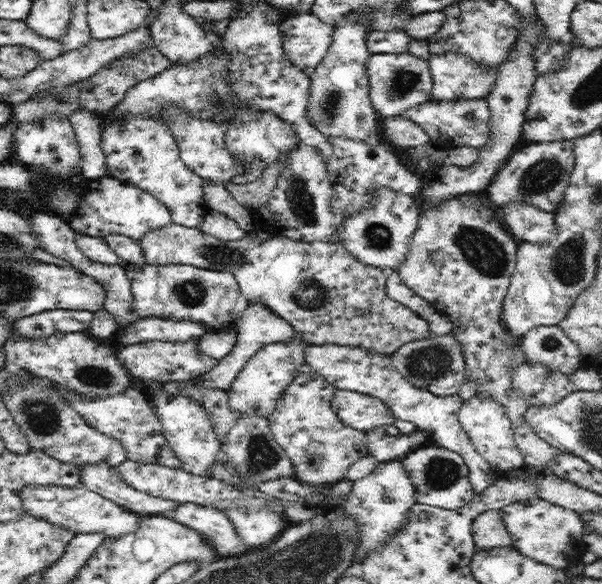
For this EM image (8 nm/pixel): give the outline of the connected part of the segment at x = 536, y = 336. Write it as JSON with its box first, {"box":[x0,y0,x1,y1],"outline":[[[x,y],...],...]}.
{"box":[521,325,583,374],"outline":[[[538,325],[521,337],[530,362],[542,362],[572,374],[583,363],[583,356],[559,325]]]}

